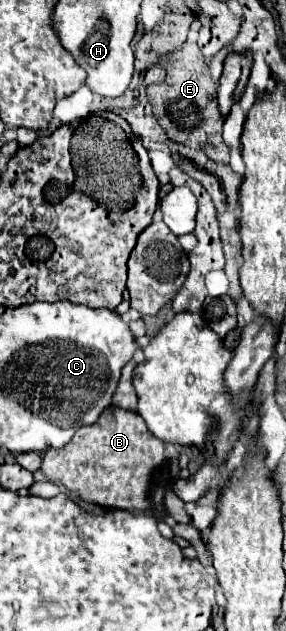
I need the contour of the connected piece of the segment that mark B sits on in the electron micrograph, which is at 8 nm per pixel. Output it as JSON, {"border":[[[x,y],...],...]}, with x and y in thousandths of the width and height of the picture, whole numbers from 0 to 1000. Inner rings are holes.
{"border":[[[378,645],[350,658],[350,667],[273,680],[266,693],[252,693],[231,708],[175,712],[147,718],[147,724],[147,750],[182,765],[224,769],[238,778],[266,781],[280,791],[357,803],[524,810],[517,759],[580,727],[580,712],[573,702],[517,683],[483,655]]]}

